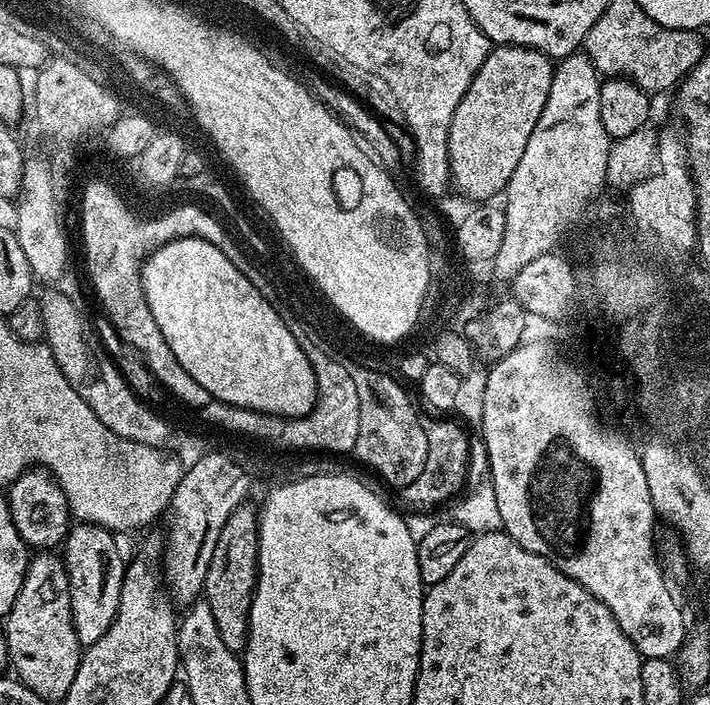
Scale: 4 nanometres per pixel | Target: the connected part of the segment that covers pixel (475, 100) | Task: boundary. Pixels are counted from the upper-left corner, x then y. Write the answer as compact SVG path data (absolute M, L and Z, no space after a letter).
M505 44L493 47L474 74L458 110L454 110L448 135L450 184L472 200L468 202L491 201L507 188L510 174L514 174L526 142L542 118L553 71L553 61L536 48Z

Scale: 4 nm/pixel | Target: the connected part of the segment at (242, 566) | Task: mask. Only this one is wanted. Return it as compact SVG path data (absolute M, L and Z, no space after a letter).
M241 506L226 518L222 532L218 534L218 542L214 546L214 558L208 567L206 582L202 589L203 599L207 600L210 611L214 614L214 622L218 625L218 635L230 651L243 653L248 644L248 611L252 605L252 591L256 589L256 562L258 545L256 530L258 512L255 507Z

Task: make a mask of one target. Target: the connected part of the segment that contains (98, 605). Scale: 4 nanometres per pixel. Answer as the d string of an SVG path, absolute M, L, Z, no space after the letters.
M76 522L69 527L68 536L62 545L72 621L80 643L84 646L98 642L98 638L110 630L120 605L126 560L120 557L120 548L115 539L117 537L104 526Z

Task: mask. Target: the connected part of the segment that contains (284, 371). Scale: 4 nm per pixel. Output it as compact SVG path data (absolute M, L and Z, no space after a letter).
M197 236L171 240L170 243L163 244L160 248L148 253L140 266L140 278L144 297L150 306L150 314L154 314L154 322L158 322L158 328L162 330L165 345L173 352L176 363L180 364L197 384L204 386L209 391L213 401L232 404L234 407L248 408L252 412L268 412L272 416L289 418L307 416L313 411L316 403L314 370L311 369L311 364L307 360L306 354L299 348L294 335L287 329L285 317L272 309L273 301L262 298L262 294L258 294L258 290L254 290L254 282L250 282L250 278L246 278L246 274L242 274L242 270L238 270L238 266L234 266L234 262L230 262L230 258L226 258L226 254L222 254L222 250L218 250L218 246Z

